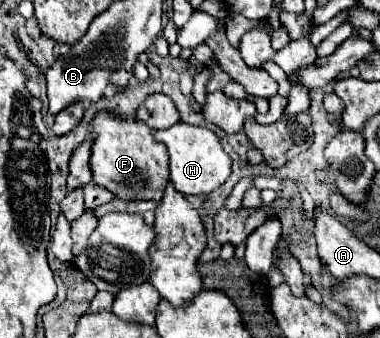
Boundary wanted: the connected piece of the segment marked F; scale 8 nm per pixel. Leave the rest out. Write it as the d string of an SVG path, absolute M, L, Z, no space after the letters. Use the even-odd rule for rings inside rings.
M98 112L90 122L92 130L92 156L90 172L92 182L110 190L124 202L130 200L154 200L160 202L169 181L169 155L166 147L157 142L154 132L142 120L122 118L110 112Z

